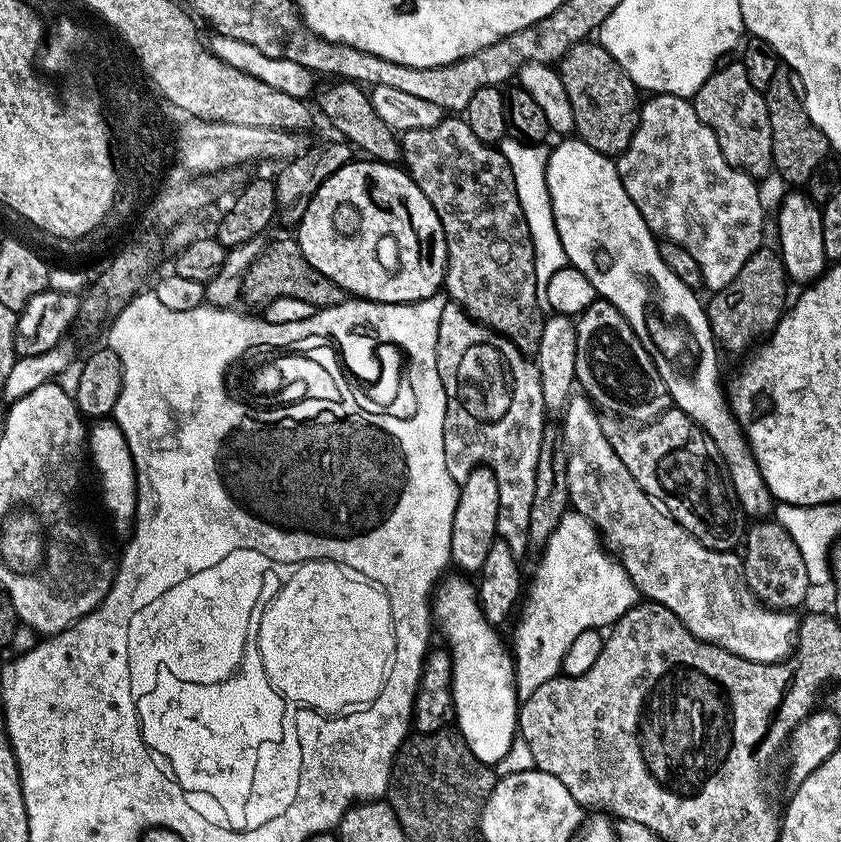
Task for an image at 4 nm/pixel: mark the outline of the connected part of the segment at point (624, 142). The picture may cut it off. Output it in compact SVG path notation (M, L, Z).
M588 38L561 57L558 71L570 94L577 137L603 156L619 157L630 144L640 121L642 98L636 84L600 43Z

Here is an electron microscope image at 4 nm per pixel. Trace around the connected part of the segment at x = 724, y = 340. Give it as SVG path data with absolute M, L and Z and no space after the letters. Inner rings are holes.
M761 250L753 254L728 285L711 293L712 301L707 301L708 321L712 323L712 337L717 345L725 353L747 353L753 345L763 341L774 331L786 311L784 295L788 288L790 284L784 275L784 264L775 251Z

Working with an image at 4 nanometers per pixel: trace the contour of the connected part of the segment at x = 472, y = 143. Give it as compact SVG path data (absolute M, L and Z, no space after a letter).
M444 118L436 126L430 127L430 129L410 130L399 137L399 142L403 167L408 175L412 177L412 181L422 190L422 194L426 194L430 206L434 206L434 210L442 222L442 230L446 234L448 269L444 271L443 287L446 289L446 292L448 288L449 293L447 292L447 295L455 303L459 304L476 323L484 325L485 328L492 329L493 332L500 336L505 336L507 340L517 344L521 352L525 354L537 353L539 350L539 339L542 338L546 312L540 309L542 296L535 282L534 255L525 250L527 232L524 229L523 220L520 219L521 212L519 210L518 194L515 193L514 174L511 172L511 168L507 164L506 158L500 152L499 147L483 144L478 138L478 134L474 134L474 130L470 130L468 121L463 118Z

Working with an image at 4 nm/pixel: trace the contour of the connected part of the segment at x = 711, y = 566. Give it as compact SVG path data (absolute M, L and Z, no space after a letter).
M570 395L562 409L563 416L562 444L566 449L566 482L570 486L568 499L571 507L596 527L607 551L620 561L634 582L637 593L669 608L680 619L682 626L686 626L686 630L699 640L717 644L730 654L738 654L738 658L763 664L776 664L785 659L798 643L800 620L797 613L763 604L749 590L744 580L741 557L735 551L719 552L698 542L698 538L691 536L669 512L665 512L646 494L646 490L642 490L642 486L638 486L638 482L634 482L630 470L622 466L622 458L614 454L614 446L606 442L606 434L602 434L600 425L601 413L587 395Z

